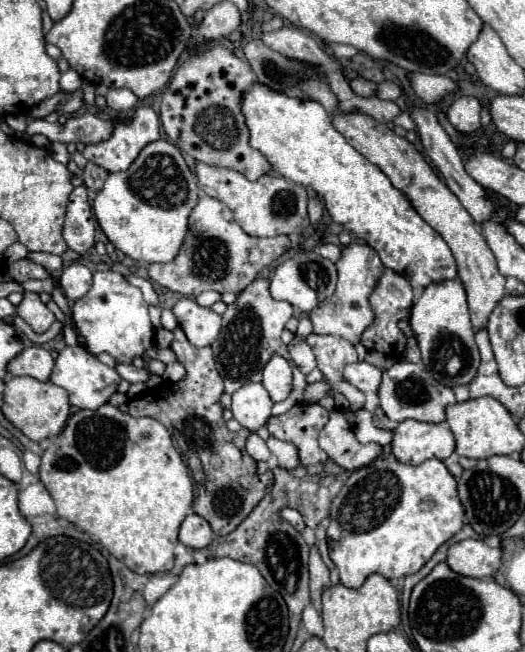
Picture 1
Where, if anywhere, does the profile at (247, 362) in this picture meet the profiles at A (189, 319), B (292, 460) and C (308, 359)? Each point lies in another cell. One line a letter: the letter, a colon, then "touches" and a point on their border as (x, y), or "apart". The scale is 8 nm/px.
A: touches (216, 338)
B: apart
C: touches (294, 362)

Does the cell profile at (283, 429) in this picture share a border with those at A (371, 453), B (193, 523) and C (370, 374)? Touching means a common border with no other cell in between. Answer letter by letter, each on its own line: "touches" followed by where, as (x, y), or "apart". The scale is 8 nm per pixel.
A: touches (319, 443)
B: apart
C: apart

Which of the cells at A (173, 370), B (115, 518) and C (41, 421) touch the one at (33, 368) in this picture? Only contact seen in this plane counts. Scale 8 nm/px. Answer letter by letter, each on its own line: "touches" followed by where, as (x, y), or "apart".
A: apart
B: apart
C: touches (31, 376)

